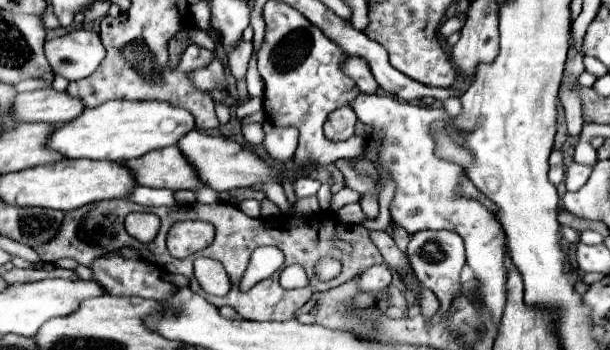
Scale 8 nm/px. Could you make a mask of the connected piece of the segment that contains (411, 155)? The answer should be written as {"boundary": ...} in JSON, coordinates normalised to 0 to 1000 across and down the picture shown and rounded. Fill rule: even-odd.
{"boundary":[[[590,266],[590,271],[584,277],[577,311],[580,311],[580,323],[587,329],[587,346],[593,346],[597,357],[610,363],[610,403],[607,403],[607,409],[620,420],[620,454],[616,454],[620,477],[616,477],[616,483],[620,483],[623,540],[626,540],[636,517],[646,517],[646,529],[649,529],[646,569],[643,569],[643,580],[639,580],[639,620],[643,620],[643,631],[646,631],[649,643],[662,649],[672,671],[675,671],[675,666],[685,666],[685,660],[695,660],[695,654],[708,654],[708,660],[721,660],[721,654],[748,660],[748,666],[761,683],[761,694],[764,694],[764,751],[770,757],[770,769],[774,769],[774,780],[777,780],[777,797],[784,803],[784,860],[803,889],[807,923],[820,929],[823,894],[826,894],[826,877],[830,877],[830,803],[833,803],[833,769],[830,769],[830,729],[833,729],[833,717],[830,717],[830,671],[826,671],[823,643],[820,643],[816,626],[810,620],[810,609],[803,609],[790,580],[784,580],[780,569],[770,569],[770,563],[754,563],[754,506],[761,506],[761,483],[754,483],[754,471],[741,471],[741,460],[728,460],[725,449],[715,449],[715,391],[711,391],[711,380],[708,380],[708,351],[715,351],[715,346],[741,346],[741,334],[731,323],[728,306],[685,306],[685,300],[675,300],[675,294],[659,294],[659,289],[652,289],[652,283],[639,277],[639,271],[597,271],[597,266]]]}

